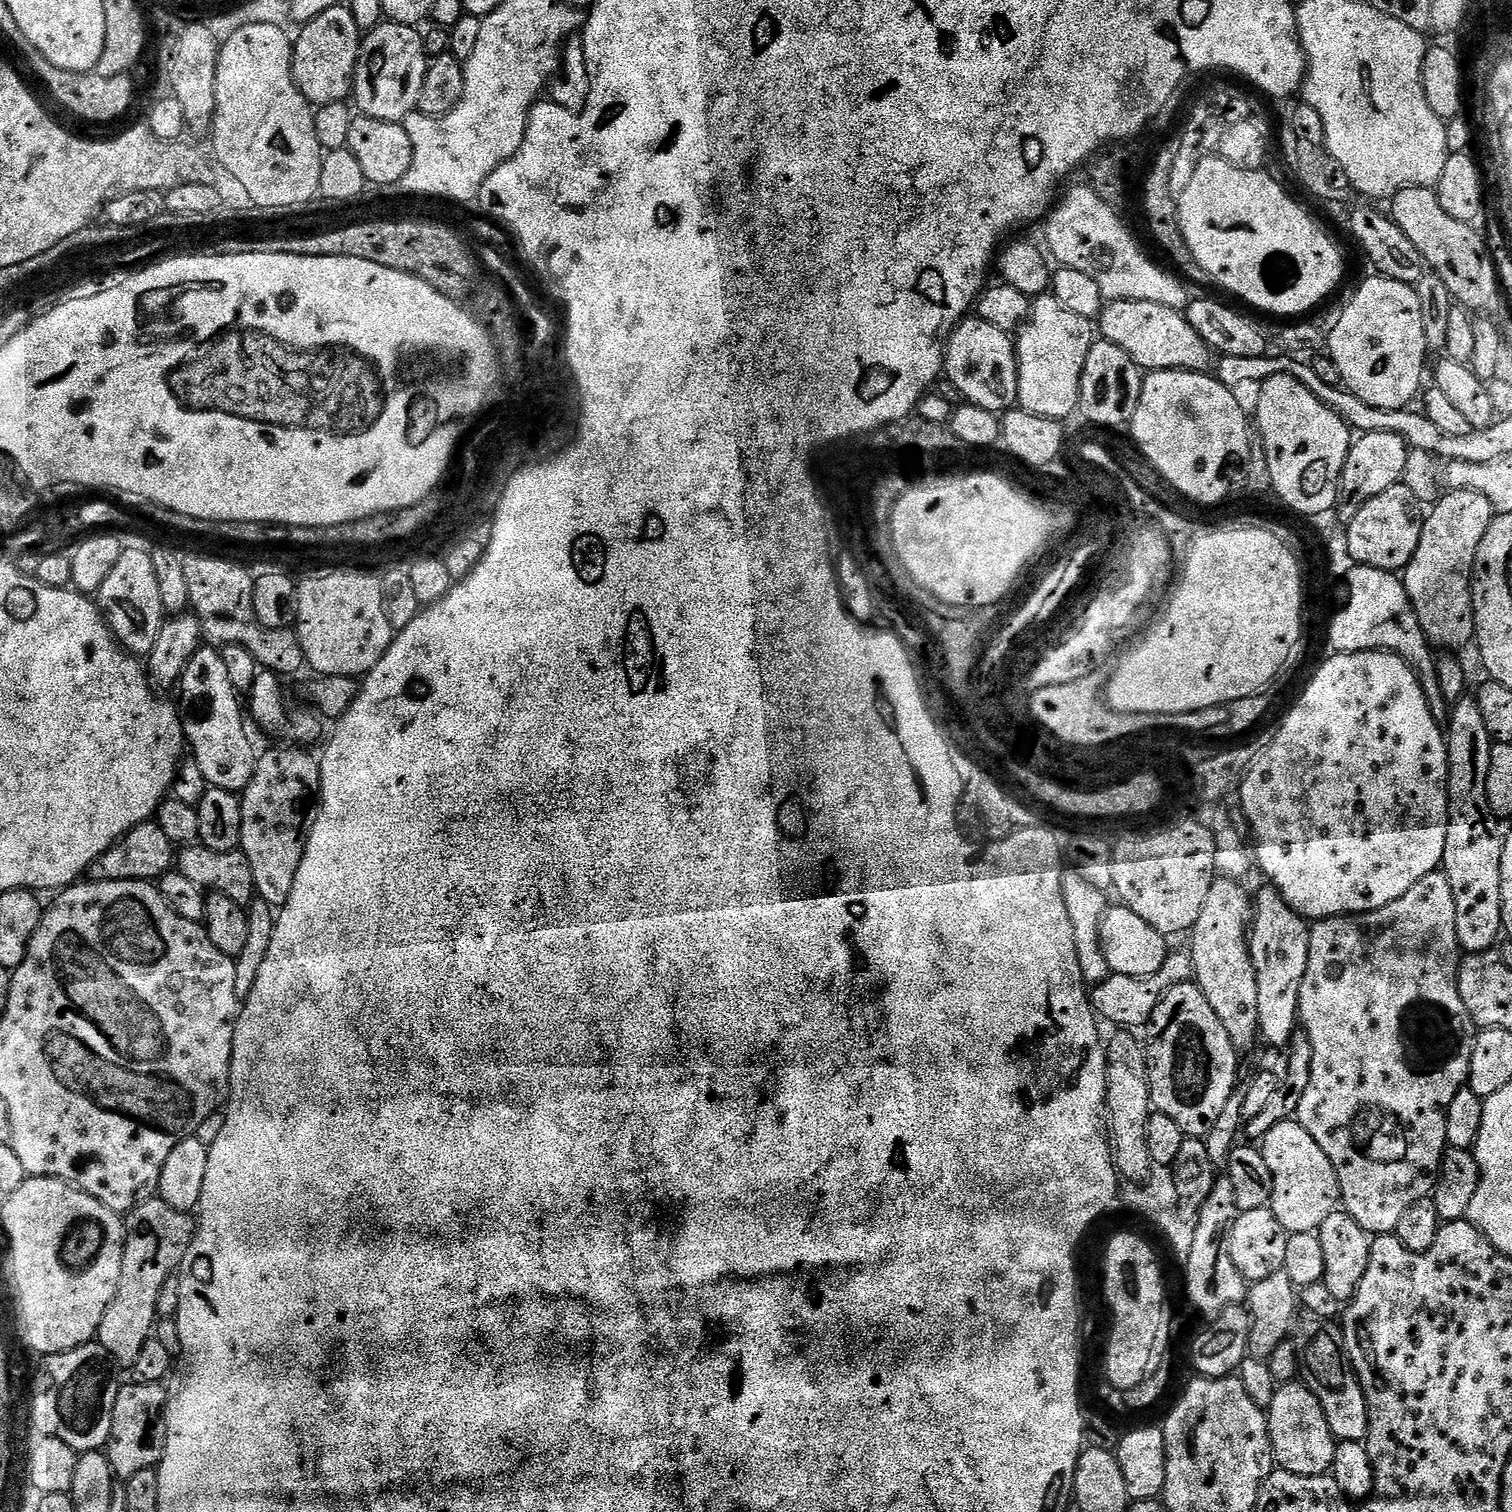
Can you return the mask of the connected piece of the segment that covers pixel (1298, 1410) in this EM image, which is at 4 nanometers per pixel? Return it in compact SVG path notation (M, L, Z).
M1303 1382L1279 1385L1266 1410L1268 1433L1272 1439L1272 1455L1283 1471L1303 1476L1322 1476L1332 1471L1338 1443L1322 1414L1318 1398Z

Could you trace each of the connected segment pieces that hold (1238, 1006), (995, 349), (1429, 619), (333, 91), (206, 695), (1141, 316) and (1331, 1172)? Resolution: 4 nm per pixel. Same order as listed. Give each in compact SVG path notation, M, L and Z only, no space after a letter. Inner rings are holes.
M1217 878L1210 886L1210 894L1206 898L1206 906L1202 906L1202 914L1190 933L1192 948L1192 975L1194 982L1206 994L1206 1002L1218 1014L1226 1034L1230 1034L1230 1042L1235 1046L1237 1053L1244 1054L1258 1044L1260 1027L1258 1026L1258 982L1254 974L1252 956L1248 953L1250 939L1250 925L1254 919L1254 904L1250 899L1250 892L1244 889L1245 885L1238 880Z
M965 318L952 329L946 340L942 372L945 377L948 375L949 382L964 395L967 403L982 410L1003 414L1018 401L1018 366L1013 337L985 320Z
M1459 487L1448 491L1452 492L1445 491L1431 505L1432 513L1423 517L1418 548L1414 550L1410 562L1402 569L1404 589L1412 603L1414 614L1422 626L1424 637L1436 650L1456 650L1452 648L1473 643L1476 627L1472 617L1472 567L1476 561L1478 546L1494 519L1492 504L1482 494Z
M343 3L318 14L309 24L299 29L300 37L295 37L292 45L292 77L298 86L298 90L307 98L309 104L319 106L321 104L339 104L349 99L352 91L352 79L356 63L359 61L362 33L354 20L354 14Z
M208 644L201 646L180 676L179 688L178 706L192 760L200 768L209 787L241 793L253 777L259 755L248 738L240 698L230 681L223 653Z
M1113 300L1105 303L1098 317L1098 332L1103 339L1114 342L1114 346L1122 346L1122 350L1126 350L1126 354L1130 354L1132 361L1148 372L1165 372L1174 368L1182 372L1207 373L1214 360L1212 349L1200 337L1198 330L1194 330L1194 326L1190 326L1187 315L1183 311L1170 306L1162 306L1158 302Z
M1290 1119L1266 1133L1262 1151L1272 1175L1272 1213L1290 1234L1316 1232L1341 1203L1340 1183L1330 1158L1322 1154L1322 1146L1306 1134L1299 1122Z

